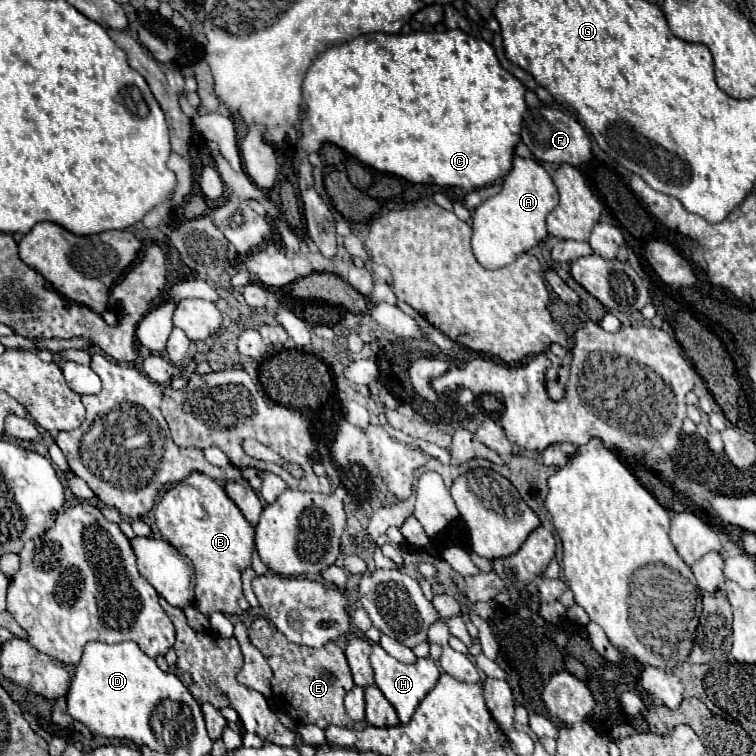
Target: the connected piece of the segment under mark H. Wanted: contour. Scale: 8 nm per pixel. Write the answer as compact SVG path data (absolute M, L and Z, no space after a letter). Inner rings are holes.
M373 644L371 652L371 666L375 672L375 684L383 692L383 696L389 700L389 704L395 708L401 724L407 724L411 716L415 714L419 702L429 694L429 690L437 684L439 680L439 670L431 658L419 658L413 664L403 664L389 656L379 644Z

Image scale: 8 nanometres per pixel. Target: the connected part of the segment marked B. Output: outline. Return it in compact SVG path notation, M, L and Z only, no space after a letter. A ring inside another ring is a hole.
M199 472L189 474L165 492L155 510L155 518L163 538L193 562L197 576L195 606L203 616L209 618L213 612L239 616L251 608L243 596L241 572L247 569L247 564L251 566L255 530L217 480Z

